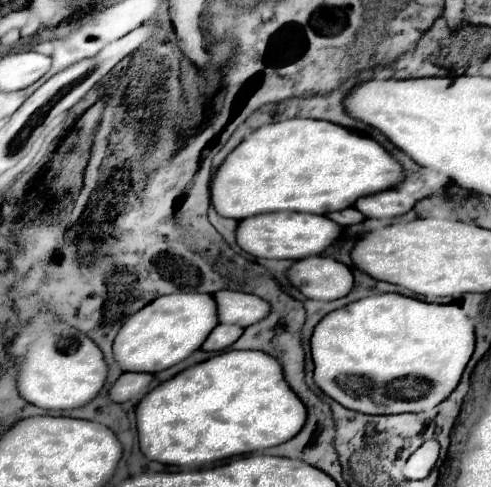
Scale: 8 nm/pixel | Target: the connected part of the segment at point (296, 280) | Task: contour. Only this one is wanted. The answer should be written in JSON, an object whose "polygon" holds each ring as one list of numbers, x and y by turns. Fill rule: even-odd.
{"polygon":[[323,255,295,261,287,269,287,279,305,297,319,301,345,297,353,289,353,275,349,267]]}

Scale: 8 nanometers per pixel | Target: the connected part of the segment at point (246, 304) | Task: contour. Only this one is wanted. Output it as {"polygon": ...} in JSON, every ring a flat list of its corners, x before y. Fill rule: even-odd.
{"polygon":[[221,289,213,293,213,299,217,305,219,323,233,323,239,327,249,327,261,321,265,313,269,313,269,303,257,295],[219,315,231,315,231,317,219,317]]}

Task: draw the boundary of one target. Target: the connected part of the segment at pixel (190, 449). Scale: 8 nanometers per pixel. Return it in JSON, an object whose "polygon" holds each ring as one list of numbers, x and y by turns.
{"polygon":[[225,351,209,357,207,361,195,363,171,379,153,387,135,407,137,435,141,453,163,465,177,467,203,467,225,457,251,453,257,449,269,449,289,441,297,431,303,429,307,409,299,397,291,391,283,379,279,361,261,351]]}

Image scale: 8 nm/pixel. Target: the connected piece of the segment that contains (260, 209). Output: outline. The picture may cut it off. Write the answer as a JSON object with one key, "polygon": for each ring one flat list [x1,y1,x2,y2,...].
{"polygon":[[289,119,289,121,269,123,269,125,263,125,263,127,255,129,253,133,249,133,249,135,225,157,225,161,221,163,221,167,217,169,217,173,215,173,213,179,211,179,211,203,213,203,215,211,217,211,221,217,231,217,231,219,237,219,237,221,241,221,243,217,253,217,253,215,269,213,269,211,303,211,303,213,325,215,325,213,331,213,331,211,341,211,341,209,351,207,353,201,357,201,357,197,363,197,365,193,377,193,377,191,381,191,381,189,395,187,401,179,403,179,403,169,401,169,401,165,399,165,375,139,357,135,357,133,353,133,353,131,341,127,341,125,327,123,327,121,317,121,317,119]]}

